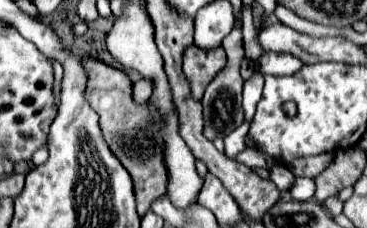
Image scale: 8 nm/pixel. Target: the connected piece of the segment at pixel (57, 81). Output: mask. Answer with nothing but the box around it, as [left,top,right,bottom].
[50,60,63,106]

